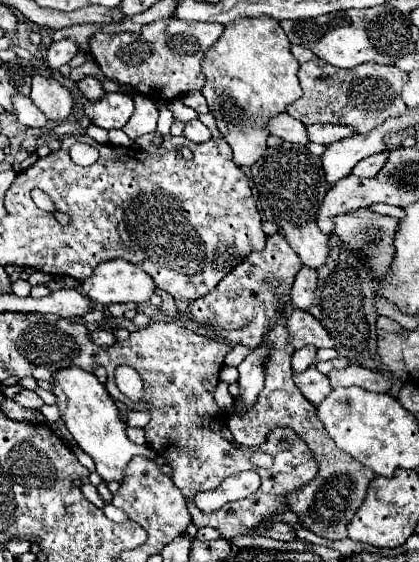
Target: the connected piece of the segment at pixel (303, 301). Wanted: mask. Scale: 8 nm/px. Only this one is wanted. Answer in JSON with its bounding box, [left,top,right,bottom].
[291,267,317,309]

